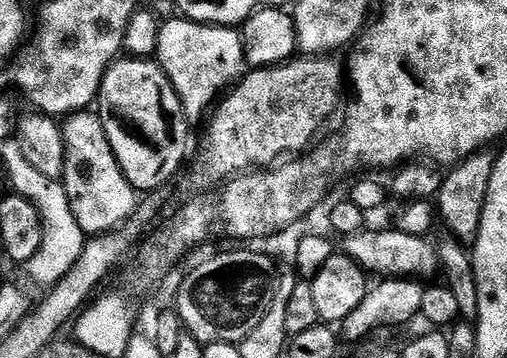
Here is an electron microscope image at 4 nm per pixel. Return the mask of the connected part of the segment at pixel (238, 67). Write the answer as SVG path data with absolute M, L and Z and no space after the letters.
M183 16L175 17L161 25L154 58L174 84L189 123L196 124L200 117L203 119L217 105L225 91L244 77L243 40L239 29L191 22Z

